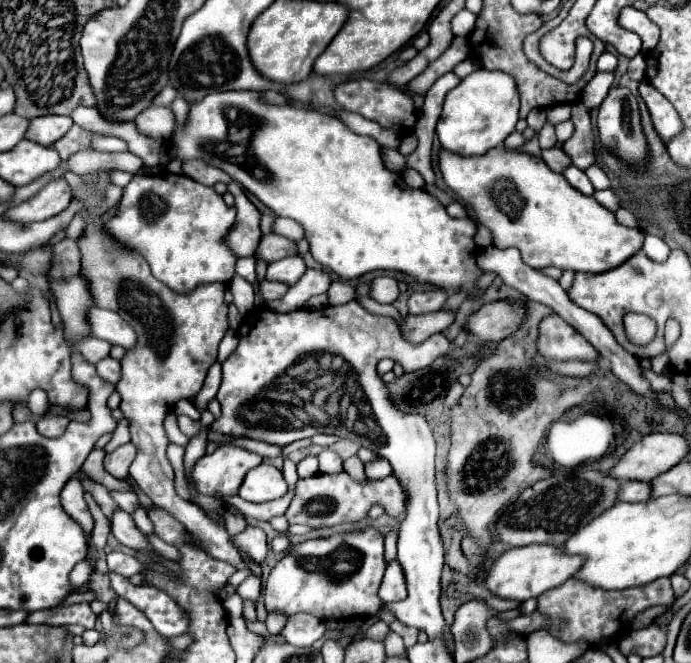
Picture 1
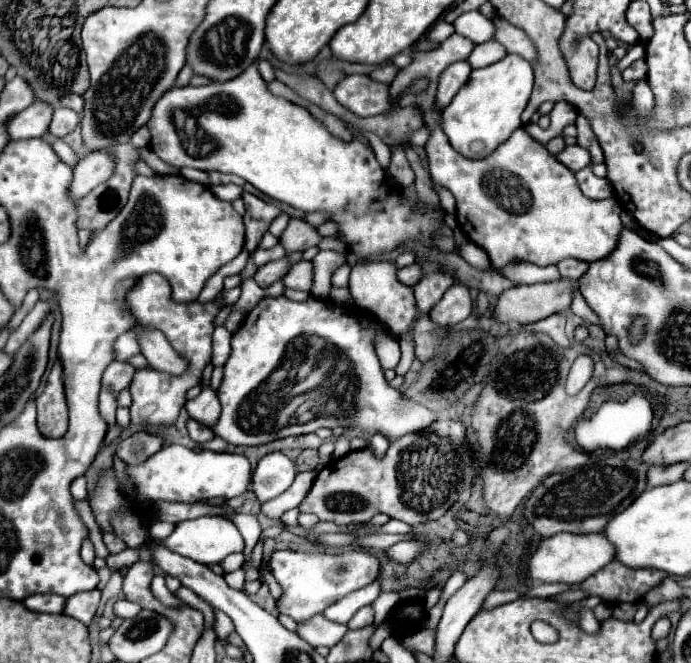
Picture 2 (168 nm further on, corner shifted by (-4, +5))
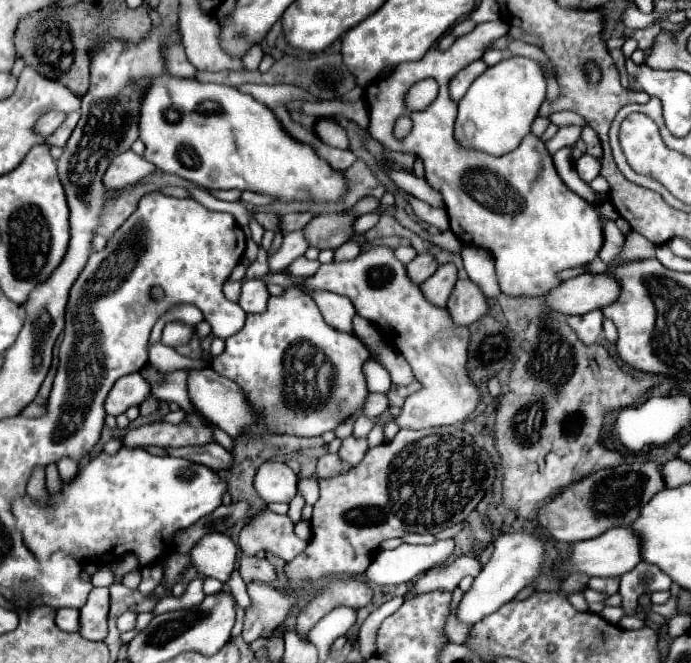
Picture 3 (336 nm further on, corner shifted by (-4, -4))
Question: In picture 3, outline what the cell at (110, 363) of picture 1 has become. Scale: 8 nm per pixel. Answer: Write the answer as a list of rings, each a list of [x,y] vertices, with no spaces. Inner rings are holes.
[[[131,373],[127,377],[121,377],[111,387],[107,399],[105,399],[105,411],[107,415],[121,415],[127,407],[139,405],[149,395],[149,385],[139,373]]]

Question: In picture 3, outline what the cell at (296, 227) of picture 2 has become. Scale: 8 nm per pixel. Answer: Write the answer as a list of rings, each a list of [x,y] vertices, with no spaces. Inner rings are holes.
[[[329,213],[319,215],[309,221],[307,227],[303,227],[305,239],[309,241],[309,247],[317,249],[337,249],[345,241],[353,237],[353,217],[345,213]]]

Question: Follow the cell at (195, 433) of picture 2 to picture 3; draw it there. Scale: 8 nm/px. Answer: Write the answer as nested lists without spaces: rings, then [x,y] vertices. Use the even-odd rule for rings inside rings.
[[[211,441],[207,445],[199,445],[199,447],[181,447],[181,449],[167,449],[169,455],[175,457],[185,457],[191,459],[195,463],[207,465],[211,469],[229,469],[233,459],[231,453],[227,449],[223,449],[219,443]]]

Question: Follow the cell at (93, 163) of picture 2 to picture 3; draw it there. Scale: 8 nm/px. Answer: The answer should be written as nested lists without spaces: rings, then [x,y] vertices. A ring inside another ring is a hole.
[[[125,151],[125,153],[117,155],[111,161],[111,165],[107,167],[107,171],[103,175],[103,185],[109,191],[117,191],[117,189],[123,189],[125,185],[131,185],[131,183],[143,179],[153,169],[155,169],[155,165],[145,161],[141,155],[135,155],[133,151]]]

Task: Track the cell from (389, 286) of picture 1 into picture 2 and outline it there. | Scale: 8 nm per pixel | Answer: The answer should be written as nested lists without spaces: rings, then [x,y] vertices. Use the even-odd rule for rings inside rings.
[[[413,262],[411,266],[399,268],[399,272],[397,272],[399,280],[401,280],[403,284],[407,284],[407,286],[415,286],[415,284],[419,282],[421,274],[423,274],[423,270],[421,270],[421,264],[419,264],[419,262]]]

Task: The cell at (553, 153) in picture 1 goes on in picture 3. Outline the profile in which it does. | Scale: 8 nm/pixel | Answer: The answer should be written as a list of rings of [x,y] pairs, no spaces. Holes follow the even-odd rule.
[[[585,153],[583,157],[579,157],[579,159],[575,161],[575,169],[577,169],[579,177],[581,177],[585,183],[591,183],[591,181],[599,175],[601,163],[599,163],[599,159],[595,159],[595,157],[591,157],[591,155]]]

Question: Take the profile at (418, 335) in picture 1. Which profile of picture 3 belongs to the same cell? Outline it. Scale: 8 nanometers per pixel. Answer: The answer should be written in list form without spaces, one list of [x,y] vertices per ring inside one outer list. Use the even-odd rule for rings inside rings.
[[[469,279],[457,281],[457,285],[447,301],[447,311],[451,313],[451,319],[455,321],[455,325],[465,327],[485,315],[487,299],[483,297],[481,289],[473,281],[469,281]]]

